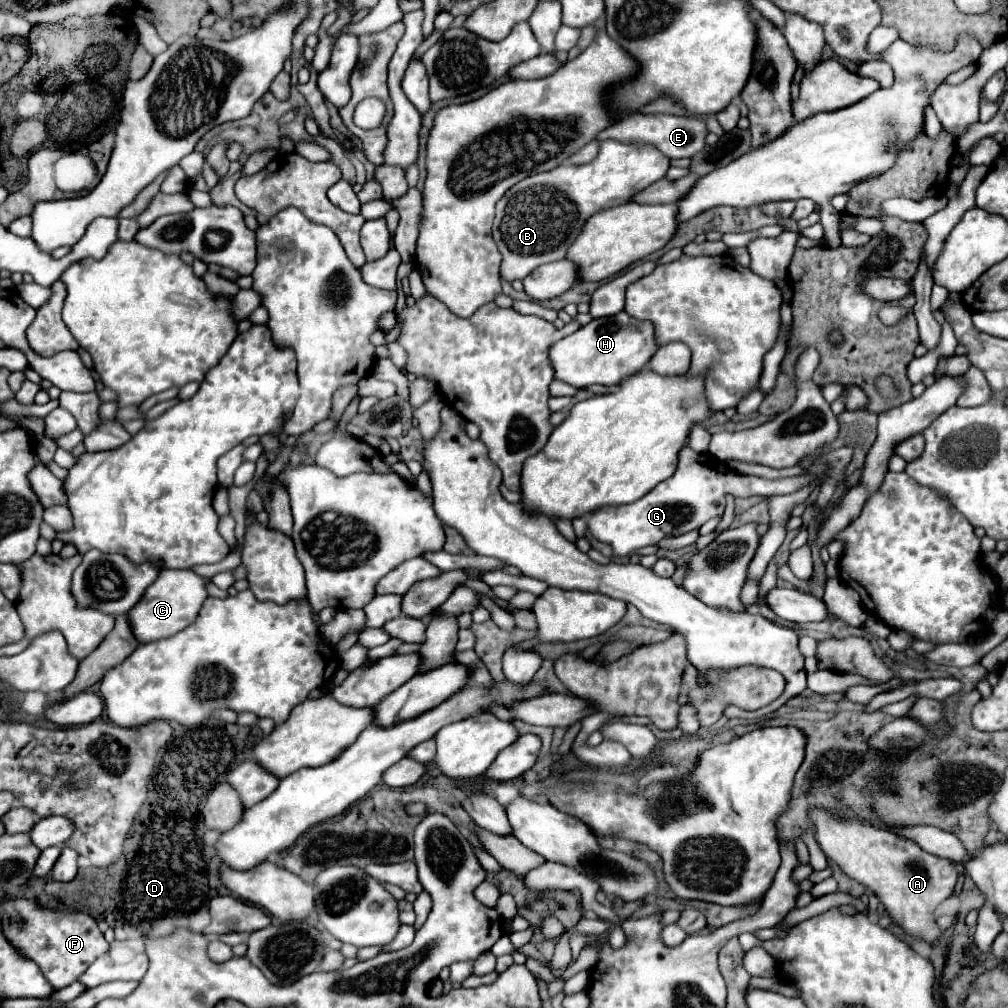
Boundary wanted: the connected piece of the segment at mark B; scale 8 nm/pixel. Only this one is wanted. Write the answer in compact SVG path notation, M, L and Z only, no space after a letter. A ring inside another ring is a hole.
M603 140L599 144L599 154L595 156L595 160L587 164L581 164L581 166L561 164L553 170L539 172L539 174L529 176L527 180L517 182L497 202L497 216L493 222L493 240L503 256L501 276L507 282L515 278L523 280L537 266L565 258L565 252L571 244L569 238L577 236L579 226L583 226L583 222L589 216L593 216L599 210L627 202L635 192L641 192L649 184L665 178L669 166L671 166L669 158L663 156L653 144L629 144L629 142L619 142L619 140Z

